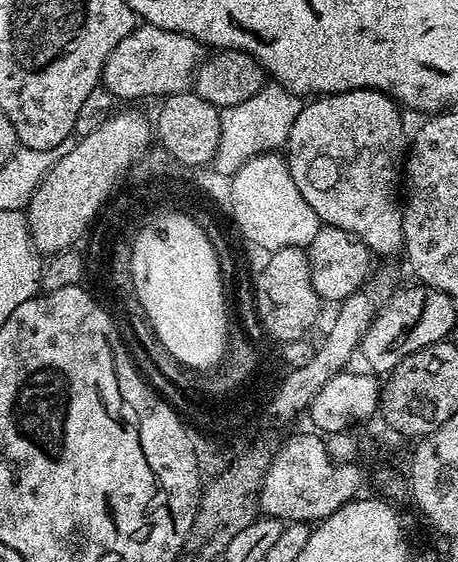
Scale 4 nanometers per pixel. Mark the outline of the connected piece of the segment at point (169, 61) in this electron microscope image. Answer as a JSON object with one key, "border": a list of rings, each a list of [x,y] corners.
{"border":[[[140,23],[118,47],[114,47],[114,51],[110,51],[104,64],[102,85],[121,102],[140,101],[143,97],[163,99],[171,93],[186,93],[193,88],[196,68],[205,53],[205,46],[185,33]]]}

